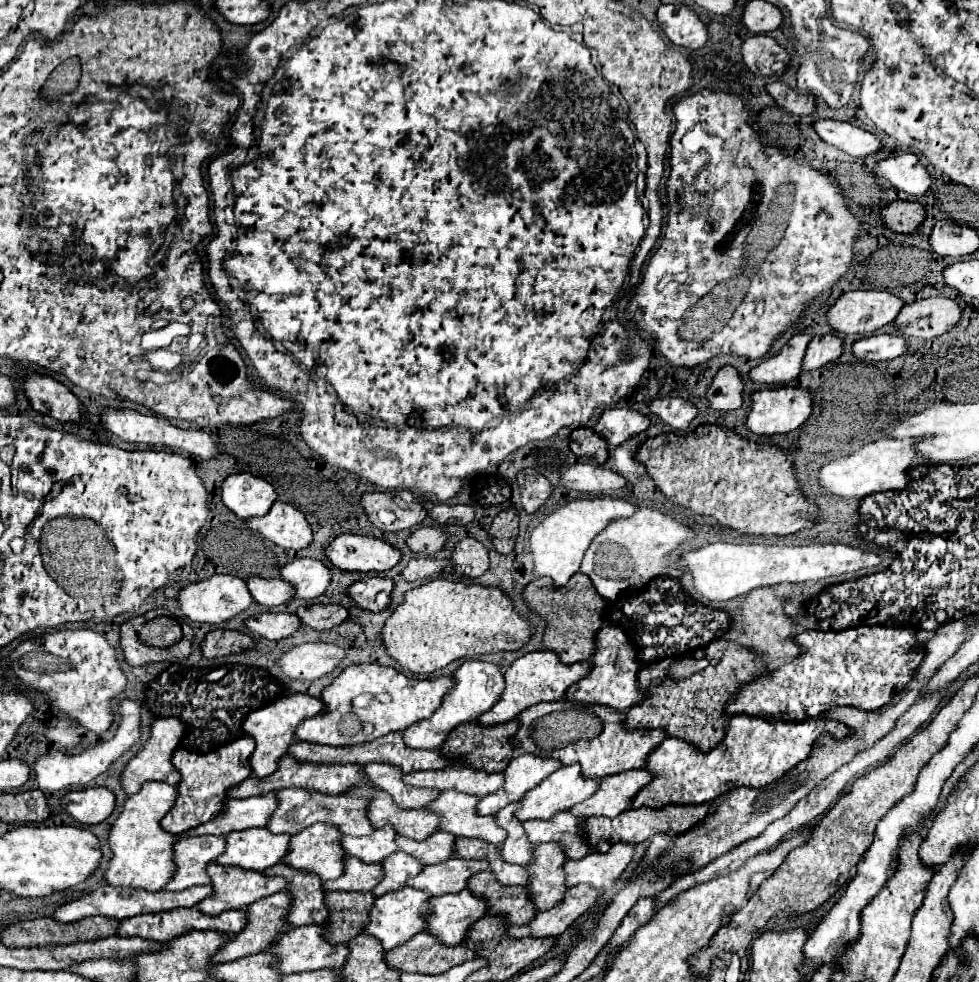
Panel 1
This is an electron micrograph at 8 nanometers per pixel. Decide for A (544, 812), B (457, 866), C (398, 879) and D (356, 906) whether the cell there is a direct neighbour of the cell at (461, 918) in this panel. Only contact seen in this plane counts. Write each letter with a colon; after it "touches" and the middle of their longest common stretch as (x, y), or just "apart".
A: apart
B: touches (449, 893)
C: apart
D: apart

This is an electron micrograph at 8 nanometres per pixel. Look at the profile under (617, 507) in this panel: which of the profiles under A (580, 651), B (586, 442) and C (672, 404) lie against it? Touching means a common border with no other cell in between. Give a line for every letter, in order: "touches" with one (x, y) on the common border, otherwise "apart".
A: touches (555, 584)
B: apart
C: apart

